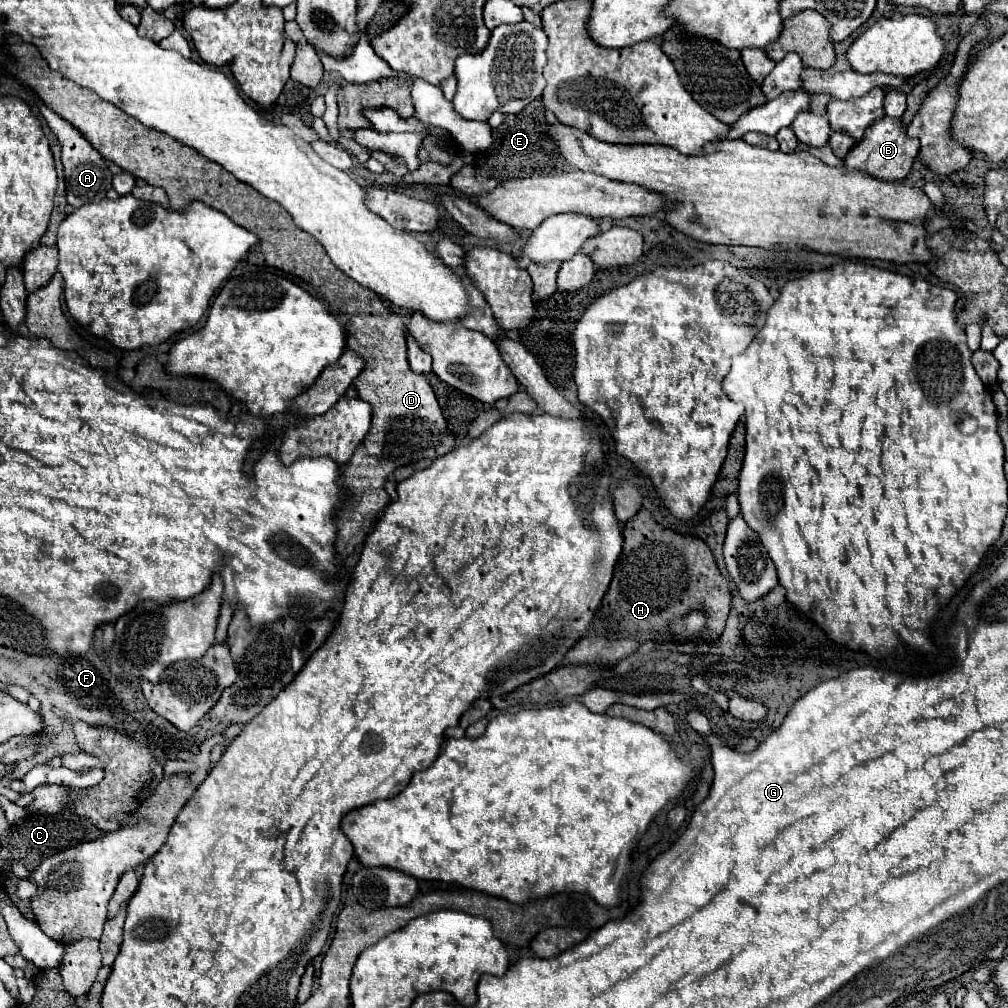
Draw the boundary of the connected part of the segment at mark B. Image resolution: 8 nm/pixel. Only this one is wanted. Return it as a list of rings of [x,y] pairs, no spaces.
[[[885,116],[877,124],[873,124],[869,128],[869,132],[865,132],[865,136],[859,144],[855,144],[851,148],[851,152],[843,160],[843,166],[847,170],[865,172],[883,182],[899,182],[909,174],[911,164],[917,158],[917,152],[919,152],[919,142],[905,136],[905,126],[899,120]]]

